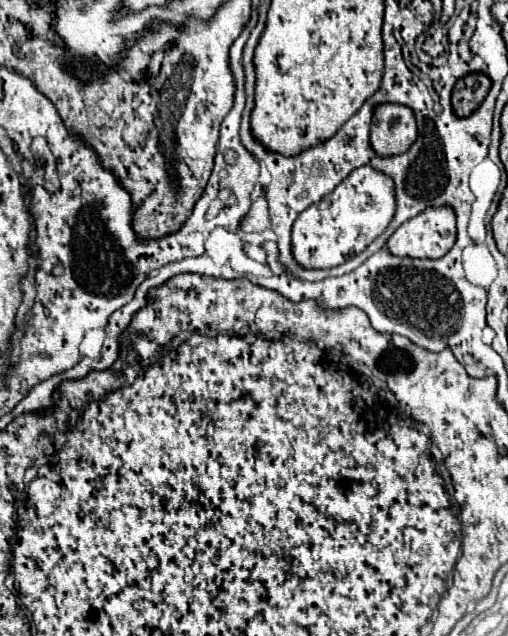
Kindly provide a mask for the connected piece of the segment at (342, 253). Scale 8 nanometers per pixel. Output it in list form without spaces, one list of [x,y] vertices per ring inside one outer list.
[[[371,166],[353,170],[331,194],[299,214],[291,232],[293,260],[309,270],[333,268],[363,252],[391,222],[395,214],[395,190],[391,178]]]

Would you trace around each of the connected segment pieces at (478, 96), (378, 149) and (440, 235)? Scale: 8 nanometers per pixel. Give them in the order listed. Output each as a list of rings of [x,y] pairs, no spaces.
[[[469,74],[461,80],[457,80],[457,84],[453,88],[453,96],[451,96],[455,114],[459,118],[471,116],[485,100],[489,88],[491,88],[491,82],[483,74]]]
[[[381,104],[373,114],[371,146],[377,156],[397,156],[409,150],[417,138],[415,116],[401,104]]]
[[[427,208],[423,214],[401,224],[393,236],[387,240],[387,250],[393,256],[409,256],[409,258],[441,258],[455,244],[455,214],[451,208]]]

